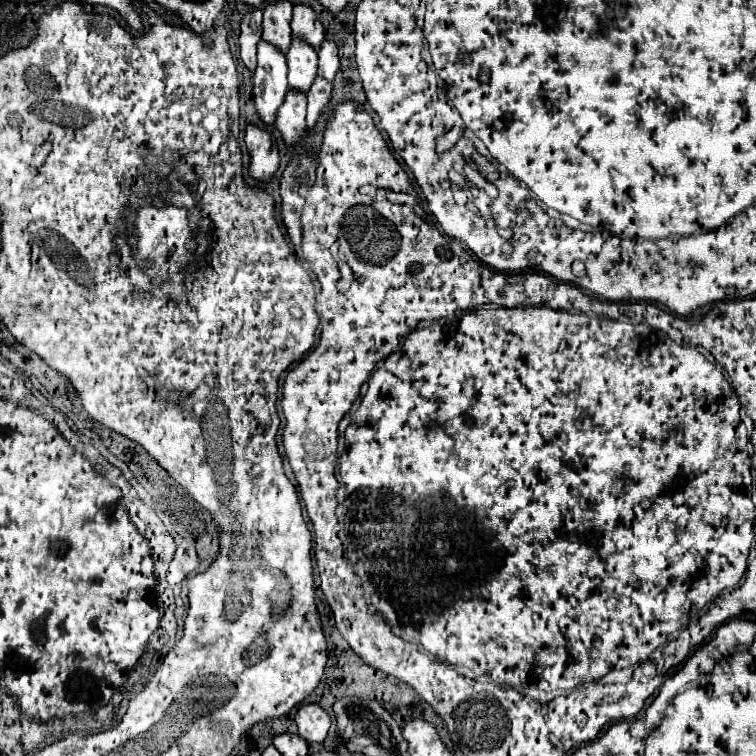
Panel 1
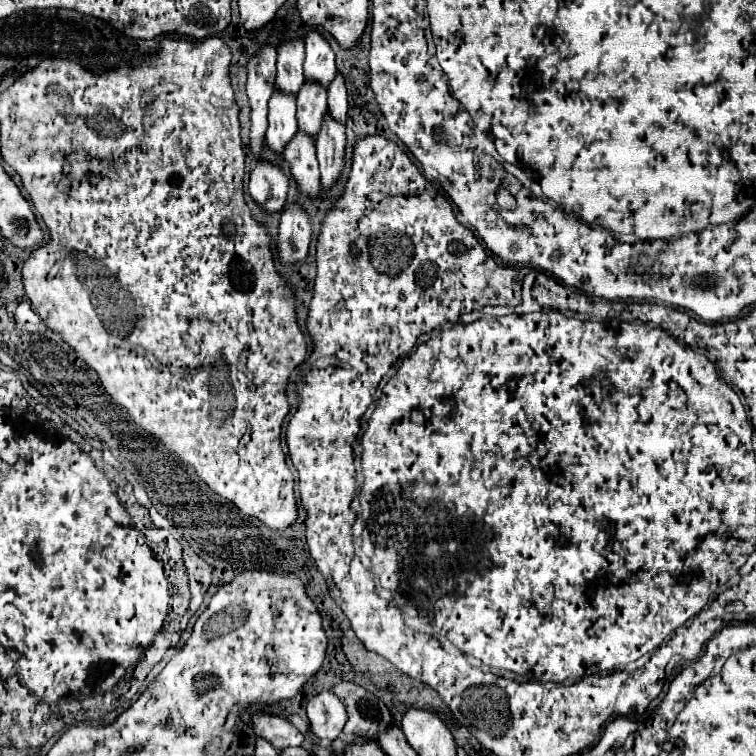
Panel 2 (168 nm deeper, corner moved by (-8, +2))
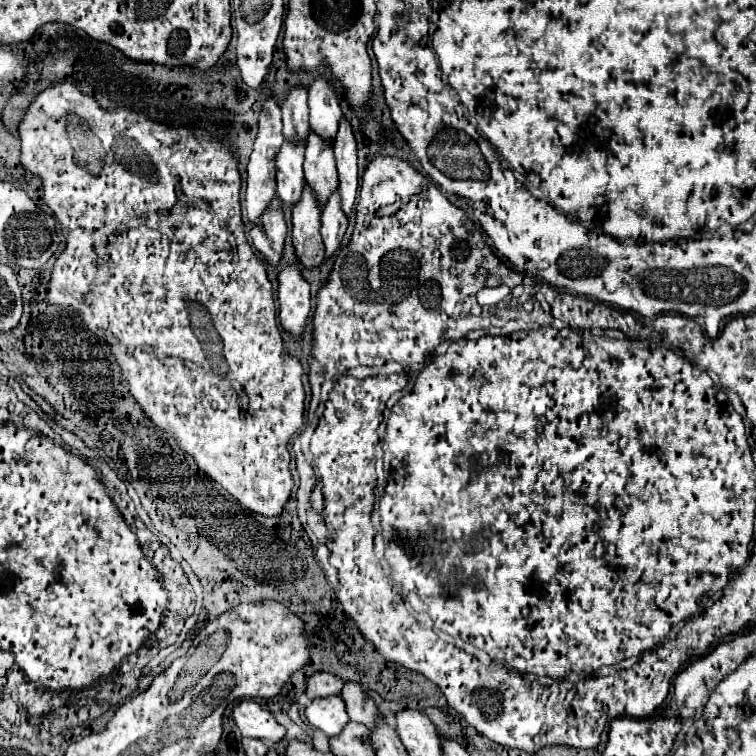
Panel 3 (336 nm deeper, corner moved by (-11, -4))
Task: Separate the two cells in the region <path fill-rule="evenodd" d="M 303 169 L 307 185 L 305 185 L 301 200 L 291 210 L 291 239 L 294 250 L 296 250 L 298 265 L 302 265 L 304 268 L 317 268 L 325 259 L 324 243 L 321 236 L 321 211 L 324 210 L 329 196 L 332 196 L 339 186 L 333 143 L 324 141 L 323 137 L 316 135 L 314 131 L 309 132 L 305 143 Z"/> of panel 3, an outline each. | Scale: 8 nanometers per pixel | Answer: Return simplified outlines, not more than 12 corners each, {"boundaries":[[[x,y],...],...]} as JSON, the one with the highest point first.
{"boundaries":[[[309,132],[303,169],[323,211],[339,186],[333,143]],[[305,185],[291,210],[298,265],[325,259],[319,201]]]}

